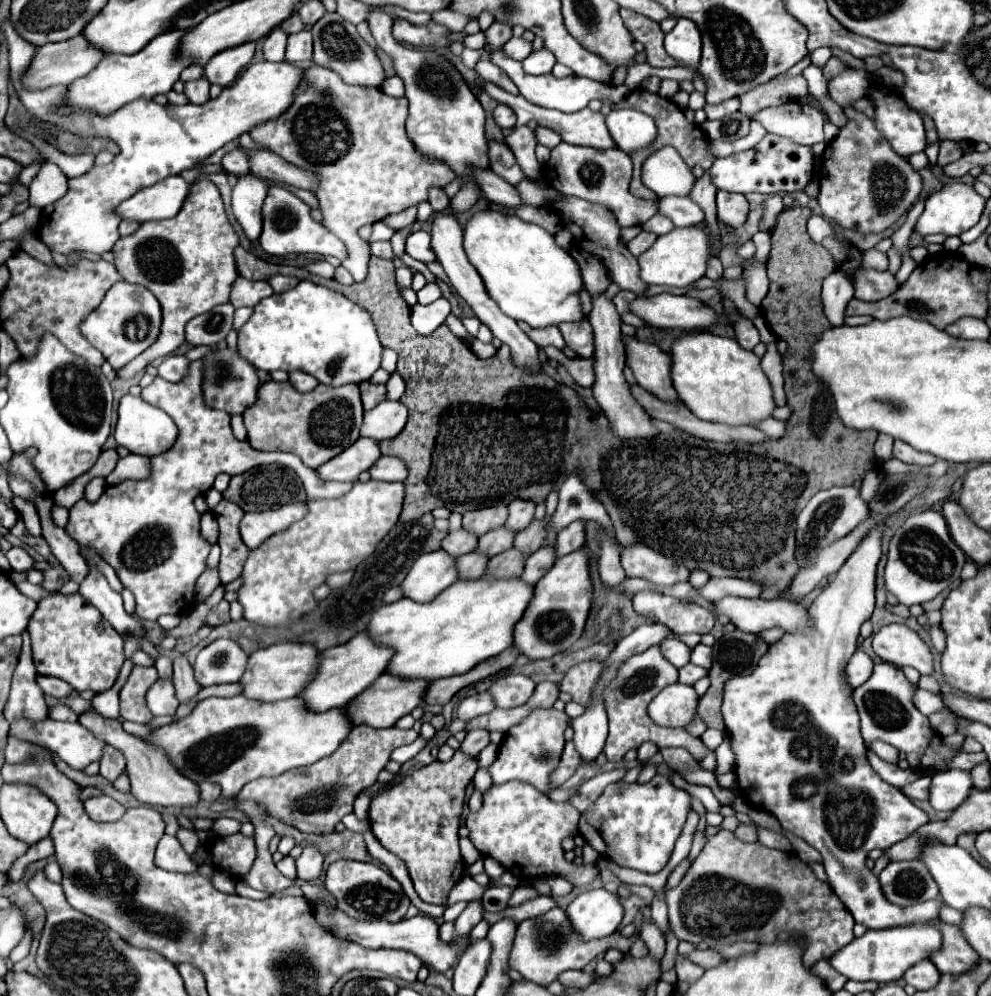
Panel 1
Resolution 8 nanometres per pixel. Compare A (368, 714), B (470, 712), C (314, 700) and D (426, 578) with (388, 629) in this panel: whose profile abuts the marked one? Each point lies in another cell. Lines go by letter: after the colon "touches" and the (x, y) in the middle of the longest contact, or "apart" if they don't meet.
A: touches (404, 680)
B: apart
C: touches (382, 646)
D: touches (433, 598)

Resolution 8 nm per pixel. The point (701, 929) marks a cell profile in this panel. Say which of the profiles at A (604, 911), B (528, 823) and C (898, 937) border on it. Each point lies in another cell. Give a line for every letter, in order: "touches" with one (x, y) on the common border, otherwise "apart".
A: apart
B: apart
C: touches (842, 949)

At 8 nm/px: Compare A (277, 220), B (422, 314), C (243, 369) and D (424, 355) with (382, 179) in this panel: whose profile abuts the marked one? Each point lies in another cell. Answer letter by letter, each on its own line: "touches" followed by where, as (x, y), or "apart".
A: touches (337, 237)
B: apart
C: apart
D: touches (367, 271)

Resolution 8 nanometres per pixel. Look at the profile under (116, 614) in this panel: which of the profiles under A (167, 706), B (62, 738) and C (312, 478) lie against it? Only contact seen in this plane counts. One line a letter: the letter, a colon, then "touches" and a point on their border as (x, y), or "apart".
A: apart
B: apart
C: touches (139, 618)

